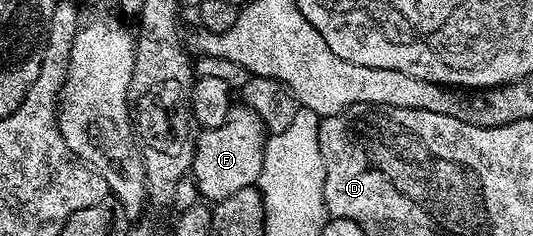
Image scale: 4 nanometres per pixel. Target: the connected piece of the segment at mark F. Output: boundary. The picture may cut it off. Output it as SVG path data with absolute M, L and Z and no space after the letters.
M247 104L233 105L226 120L218 124L218 128L201 129L196 136L196 151L190 171L190 177L196 181L201 199L219 200L234 196L238 188L256 186L262 172L265 145L264 121Z

